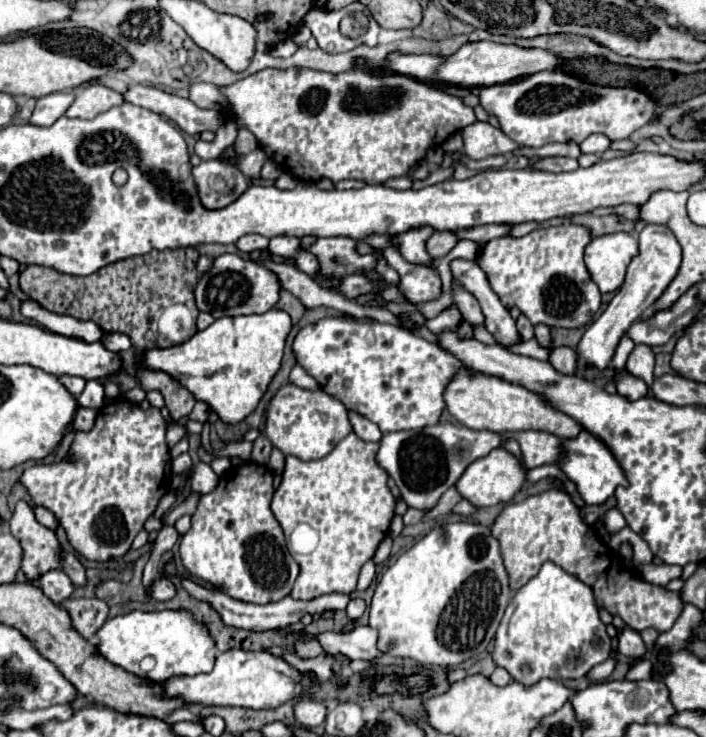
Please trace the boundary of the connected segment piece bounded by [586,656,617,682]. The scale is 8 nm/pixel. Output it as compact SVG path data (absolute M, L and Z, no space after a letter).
M610 656L606 661L602 664L599 664L592 668L586 677L590 681L598 682L602 680L606 680L613 672L615 666L617 664L617 660Z

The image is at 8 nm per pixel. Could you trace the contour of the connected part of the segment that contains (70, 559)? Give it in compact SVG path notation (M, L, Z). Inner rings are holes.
M64 554L62 556L62 570L70 576L70 580L76 586L86 586L86 568L76 560L74 554Z

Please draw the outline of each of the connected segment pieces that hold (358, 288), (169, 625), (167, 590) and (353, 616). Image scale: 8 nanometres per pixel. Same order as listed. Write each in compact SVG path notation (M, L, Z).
M346 276L346 278L342 280L340 290L342 290L348 298L356 298L358 294L364 294L364 292L374 290L374 286L372 286L372 282L368 282L364 276Z
M164 610L164 612L130 612L124 616L108 618L106 624L96 632L98 654L110 660L114 666L124 668L132 674L142 674L140 660L154 656L156 666L144 676L154 682L170 680L170 676L196 676L214 668L214 640L210 638L204 624L196 622L186 610Z
M160 578L158 582L152 584L150 596L152 596L154 600L160 600L160 602L162 602L162 600L170 600L170 598L176 596L176 586L174 586L172 580L168 580L168 578Z
M354 598L354 600L350 600L350 604L348 604L348 608L346 608L346 614L348 614L348 618L350 618L352 622L360 620L364 612L366 612L366 604L364 604L362 598Z

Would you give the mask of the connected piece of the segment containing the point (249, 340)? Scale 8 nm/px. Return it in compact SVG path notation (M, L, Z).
M268 310L266 314L252 314L252 316L226 316L220 320L214 320L206 330L196 332L190 340L170 346L170 348L148 348L142 352L140 366L148 370L162 370L170 374L176 382L180 382L184 388L188 388L196 400L206 402L212 412L218 414L218 418L224 424L238 424L248 414L252 414L262 400L264 392L268 390L268 384L272 382L274 374L280 368L280 360L284 354L284 342L292 330L290 316L284 310Z

